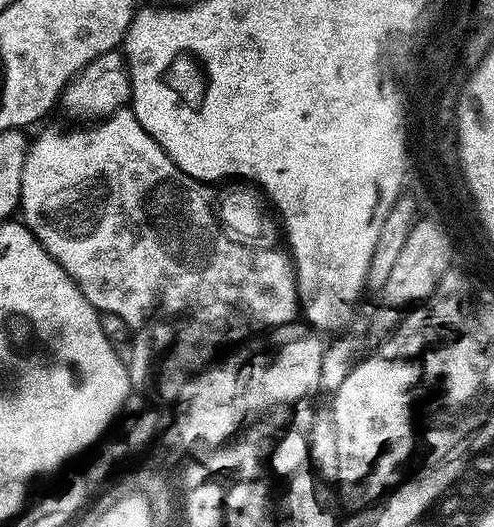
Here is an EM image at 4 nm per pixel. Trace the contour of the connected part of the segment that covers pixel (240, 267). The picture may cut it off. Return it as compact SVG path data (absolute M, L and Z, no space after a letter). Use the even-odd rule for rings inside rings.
M130 107L119 109L112 117L90 127L75 127L72 133L51 129L48 133L41 134L36 141L34 138L27 150L25 167L21 175L19 204L21 214L23 213L22 224L30 229L31 234L45 247L45 251L49 251L53 260L75 280L75 286L83 292L85 299L89 299L92 307L99 310L100 314L112 313L121 315L121 319L125 319L125 323L131 329L129 362L131 384L139 391L152 389L163 401L174 402L182 393L183 384L216 360L215 352L218 349L226 350L228 347L238 346L246 337L251 337L254 333L262 334L264 331L276 329L279 325L290 325L300 316L295 266L291 261L280 253L263 253L241 247L238 239L232 239L226 232L223 234L219 230L218 223L215 222L217 213L213 208L212 198L207 195L203 185L189 179L185 171L178 169L173 159L169 159L166 151L147 134L145 127L141 127L141 123Z

